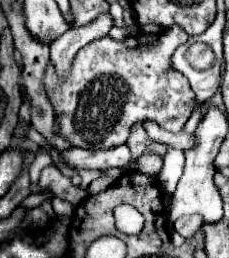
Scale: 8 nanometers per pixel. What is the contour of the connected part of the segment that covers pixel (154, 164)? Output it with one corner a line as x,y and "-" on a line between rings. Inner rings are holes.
144,151
144,153
138,157
136,165
138,165
138,171
142,171
142,173
146,173
146,175
156,175
156,173
160,173
160,169
162,169
162,157
156,155
156,153

